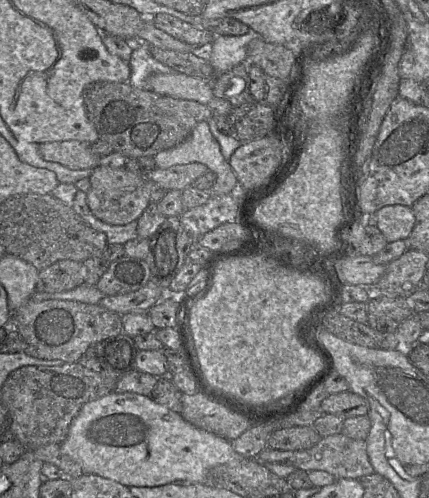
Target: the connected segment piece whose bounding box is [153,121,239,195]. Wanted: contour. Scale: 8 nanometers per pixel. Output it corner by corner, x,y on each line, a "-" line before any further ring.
207,121
199,122
182,143
157,153
153,158
156,167
161,169
190,163
204,164
217,176
211,195
231,194
239,184
233,169
224,159
220,145
212,135

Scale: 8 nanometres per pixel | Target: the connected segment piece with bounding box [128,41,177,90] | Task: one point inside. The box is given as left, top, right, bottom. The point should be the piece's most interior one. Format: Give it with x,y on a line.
142,64

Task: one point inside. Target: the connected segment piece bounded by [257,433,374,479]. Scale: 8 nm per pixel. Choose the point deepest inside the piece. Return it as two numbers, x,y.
344,457

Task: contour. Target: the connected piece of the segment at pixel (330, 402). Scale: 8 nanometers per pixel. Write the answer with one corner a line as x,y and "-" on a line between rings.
351,390
329,394
320,407
323,413
339,416
343,420
368,415
369,412
368,401

